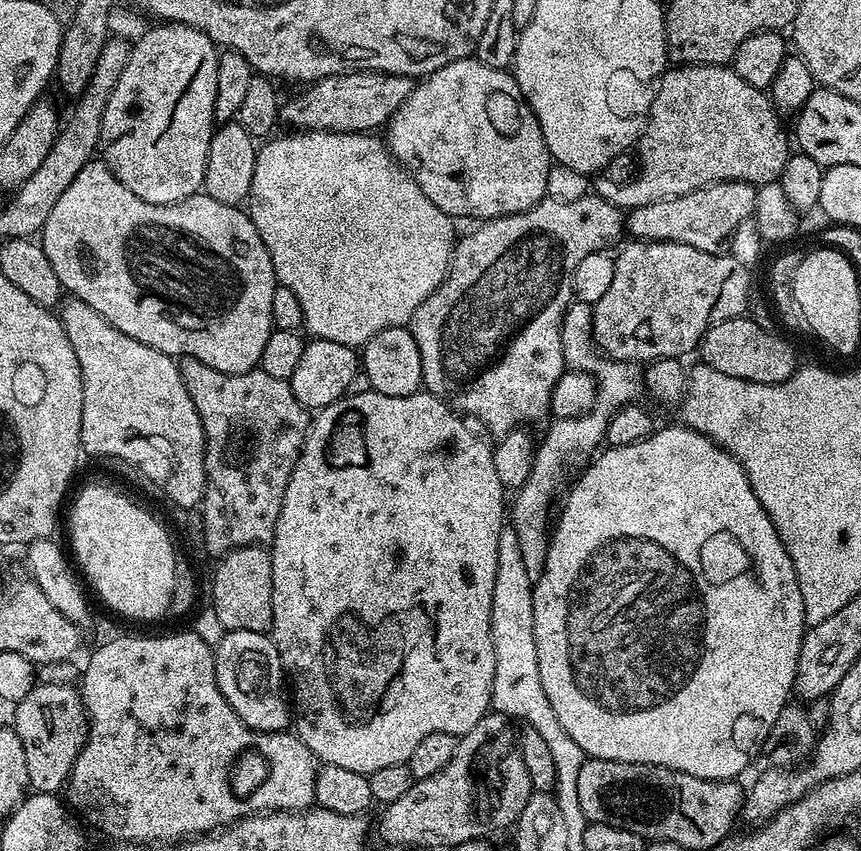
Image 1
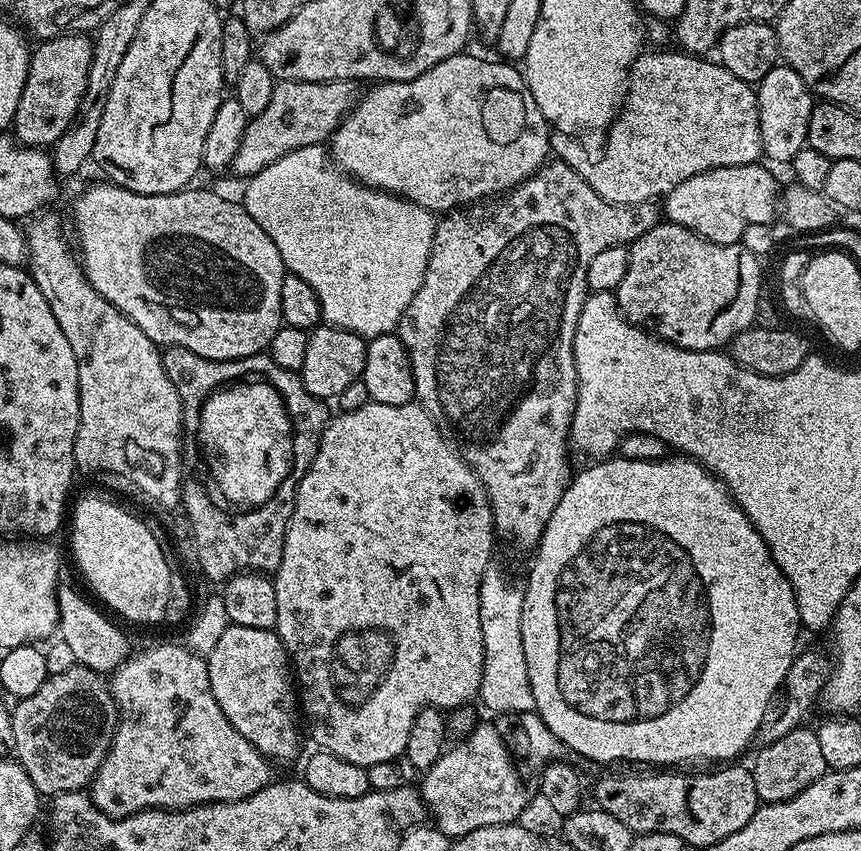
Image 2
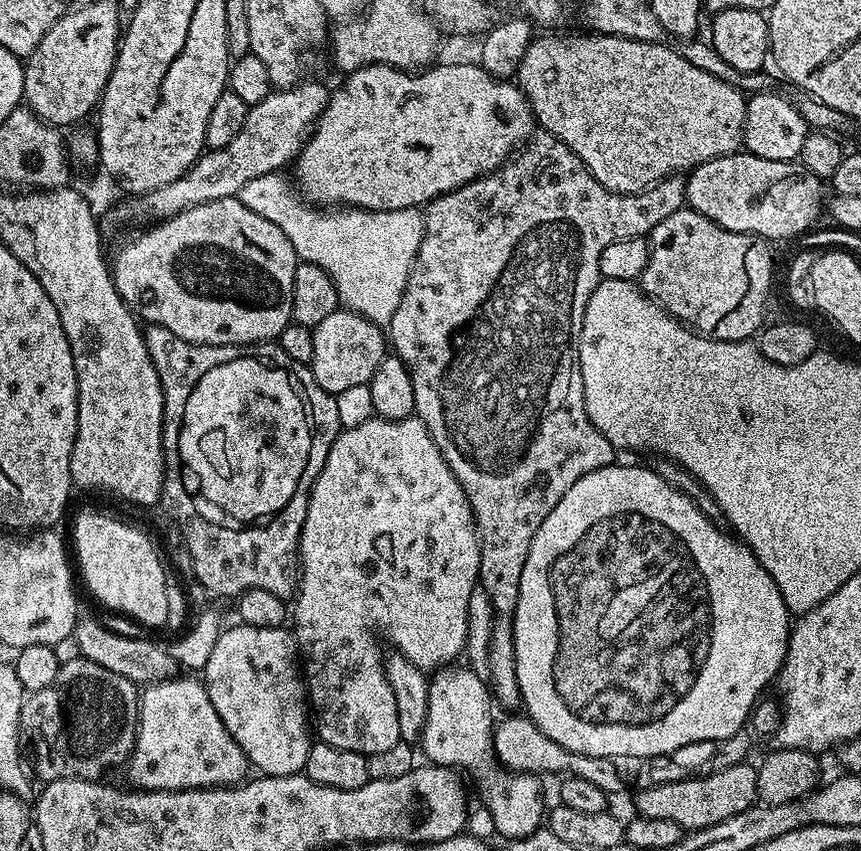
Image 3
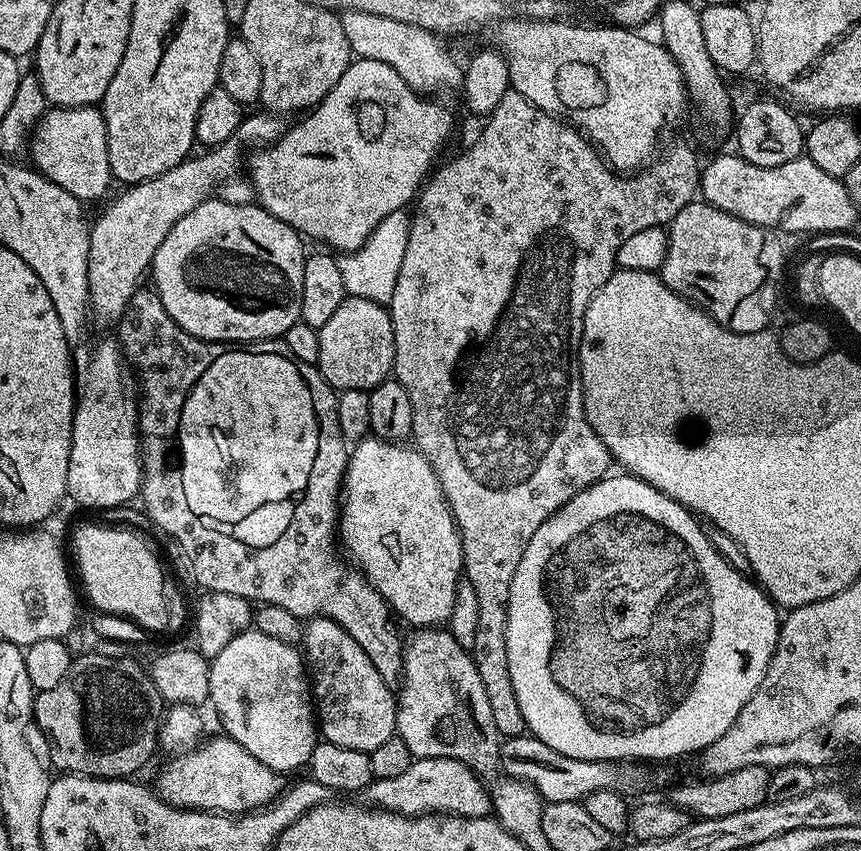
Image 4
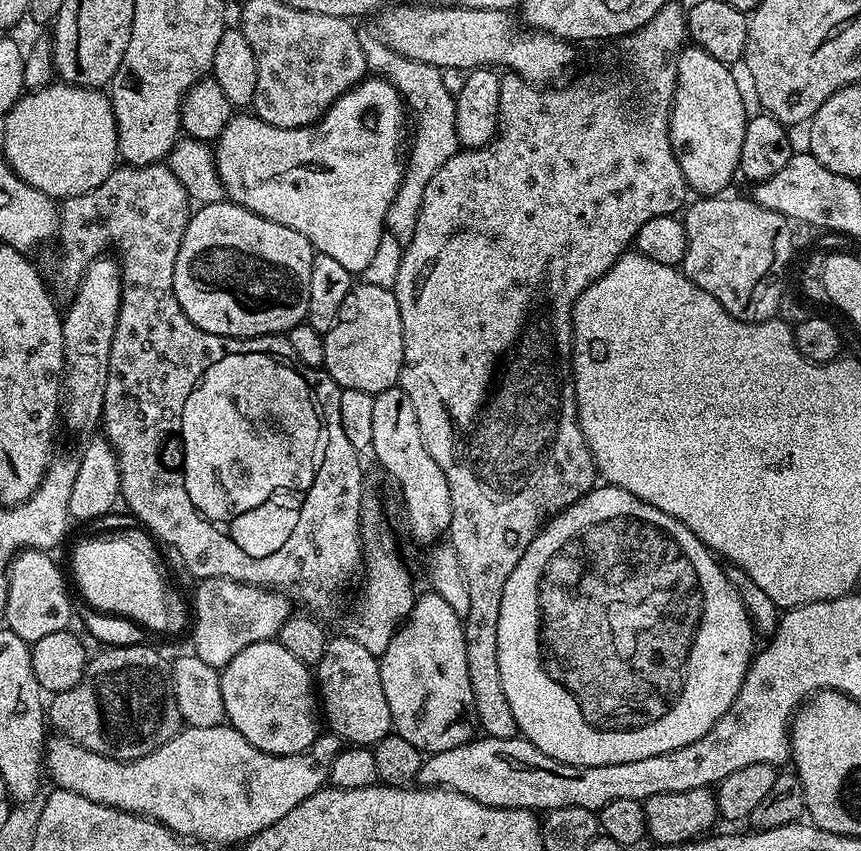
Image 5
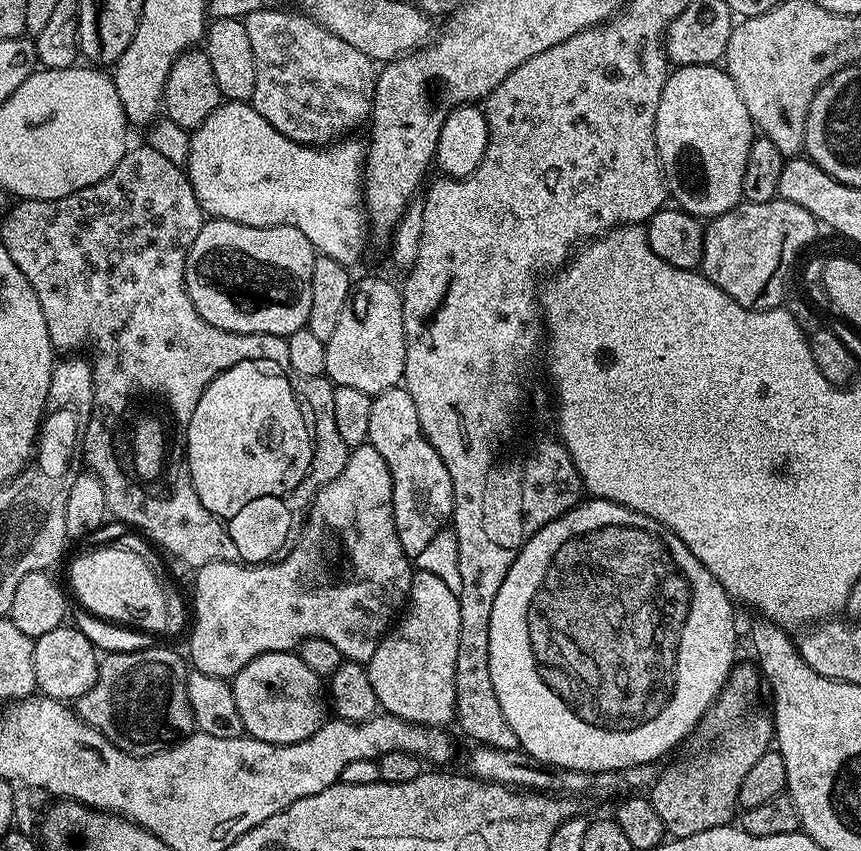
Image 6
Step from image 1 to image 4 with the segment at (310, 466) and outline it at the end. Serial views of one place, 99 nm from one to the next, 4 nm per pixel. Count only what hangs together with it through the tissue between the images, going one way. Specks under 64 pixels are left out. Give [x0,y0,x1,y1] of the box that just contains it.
[302,438,464,753]

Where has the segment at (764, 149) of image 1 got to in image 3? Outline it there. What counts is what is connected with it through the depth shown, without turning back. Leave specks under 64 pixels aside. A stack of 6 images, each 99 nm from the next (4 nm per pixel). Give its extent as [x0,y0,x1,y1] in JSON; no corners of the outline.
[518,35,748,196]

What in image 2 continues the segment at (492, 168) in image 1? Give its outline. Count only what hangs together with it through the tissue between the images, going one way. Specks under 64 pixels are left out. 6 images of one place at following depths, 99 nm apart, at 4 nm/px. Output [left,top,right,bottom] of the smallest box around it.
[330,54,550,214]

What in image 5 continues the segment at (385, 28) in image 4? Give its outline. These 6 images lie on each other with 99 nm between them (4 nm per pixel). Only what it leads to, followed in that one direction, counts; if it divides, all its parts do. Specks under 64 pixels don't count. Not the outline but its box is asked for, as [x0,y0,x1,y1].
[360,31,461,246]

